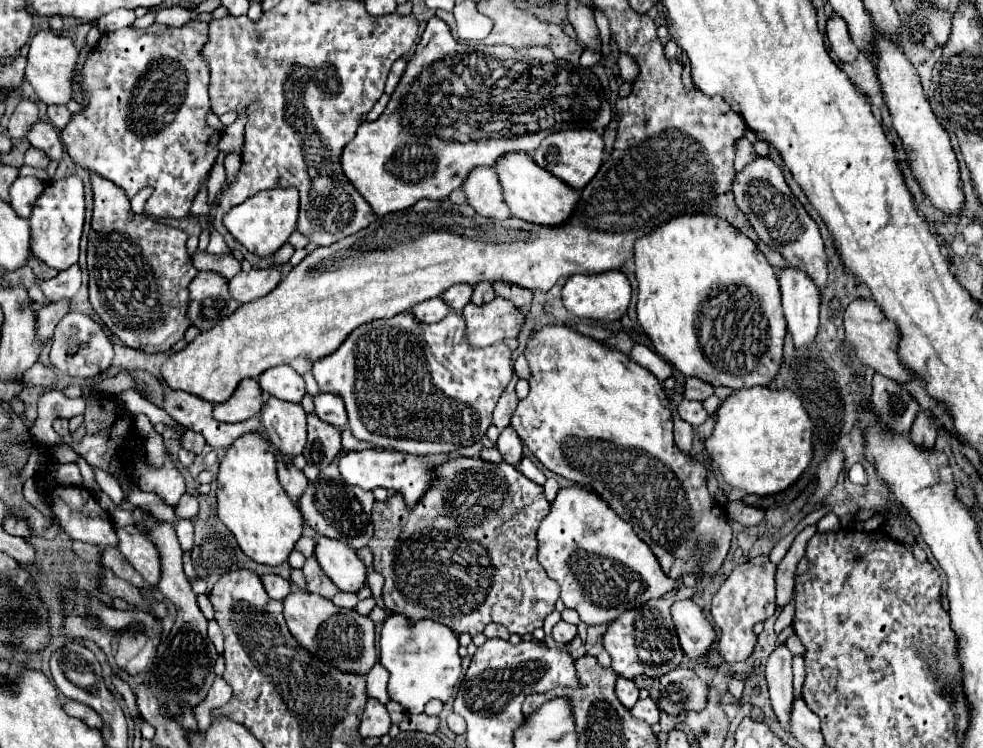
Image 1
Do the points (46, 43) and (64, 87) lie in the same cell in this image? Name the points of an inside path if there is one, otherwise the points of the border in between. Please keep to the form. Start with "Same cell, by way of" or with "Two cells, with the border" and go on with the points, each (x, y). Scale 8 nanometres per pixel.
Same cell, by way of (53, 65)

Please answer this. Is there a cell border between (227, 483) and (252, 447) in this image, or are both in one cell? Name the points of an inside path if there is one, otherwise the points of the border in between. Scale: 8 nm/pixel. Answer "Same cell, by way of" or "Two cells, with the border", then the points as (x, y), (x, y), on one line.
Same cell, by way of (240, 467)

